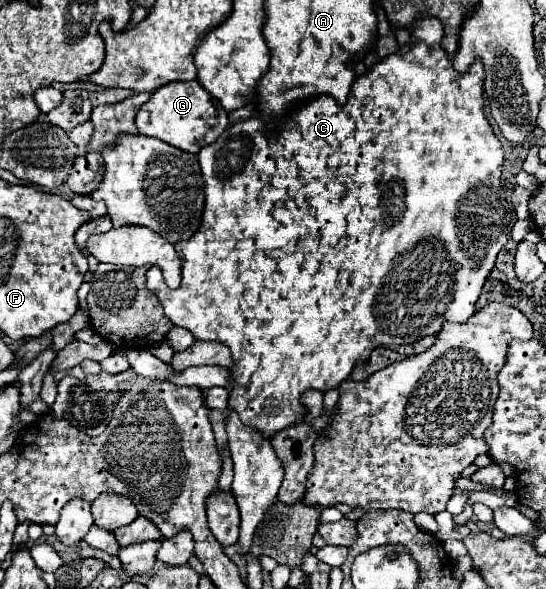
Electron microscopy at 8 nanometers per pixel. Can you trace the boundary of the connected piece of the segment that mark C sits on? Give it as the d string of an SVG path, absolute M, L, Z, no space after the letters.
M427 17L427 19L421 19L417 21L413 27L411 27L411 45L403 45L399 49L399 53L395 55L389 55L387 59L379 61L367 75L359 77L353 87L351 87L351 93L347 97L347 103L345 105L339 105L331 95L319 95L311 101L307 101L305 105L299 105L295 109L291 109L291 113L287 117L283 117L277 125L279 131L275 133L265 133L265 123L253 115L245 121L239 121L235 125L231 125L229 129L225 129L225 133L211 145L207 145L203 151L199 151L199 165L201 165L201 173L203 173L203 179L205 179L205 211L203 211L203 223L199 227L199 231L189 239L189 241L181 241L175 245L179 257L185 261L181 263L181 271L183 271L183 283L179 289L169 289L163 281L163 275L161 275L161 269L157 267L151 267L147 271L147 289L151 293L155 293L155 297L159 299L159 303L163 305L165 309L165 315L167 319L175 325L175 327L185 327L187 331L191 331L191 335L197 339L197 341L217 341L217 343L223 343L231 349L231 357L233 357L233 367L229 369L229 375L231 375L231 387L235 387L235 391L231 389L229 393L229 409L231 411L237 411L241 421L253 429L257 429L265 439L271 439L277 431L283 431L291 425L297 425L297 423L303 423L305 421L305 415L307 415L307 407L301 403L301 395L309 389L317 389L321 393L329 391L329 389L335 389L339 387L343 381L349 379L353 367L357 361L367 361L371 351L381 347L381 345L405 345L405 343L415 343L419 341L419 337L427 337L427 335L437 335L439 329L443 327L445 321L451 321L451 323L465 323L473 313L475 313L475 303L481 295L481 289L483 289L483 283L487 281L493 265L495 265L495 257L497 253L503 249L503 245L507 243L507 237L509 237L509 227L511 227L511 209L505 207L509 205L507 199L505 199L505 191L503 191L500 178L501 177L501 165L503 165L503 147L499 143L499 139L495 137L489 121L485 119L485 113L483 113L483 79L485 79L485 71L483 71L483 65L479 61L475 61L475 65L471 67L469 71L469 77L467 75L459 75L453 65L451 65L451 59L447 57L447 53L443 51L441 47L441 39L443 39L443 25L439 19L435 17Z

